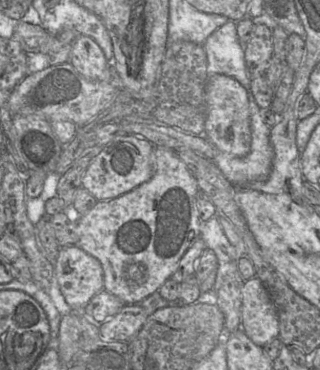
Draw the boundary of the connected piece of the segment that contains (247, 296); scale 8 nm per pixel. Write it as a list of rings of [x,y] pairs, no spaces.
[[[257,277],[246,280],[241,290],[241,329],[254,344],[264,347],[279,336],[278,313],[272,298]]]

